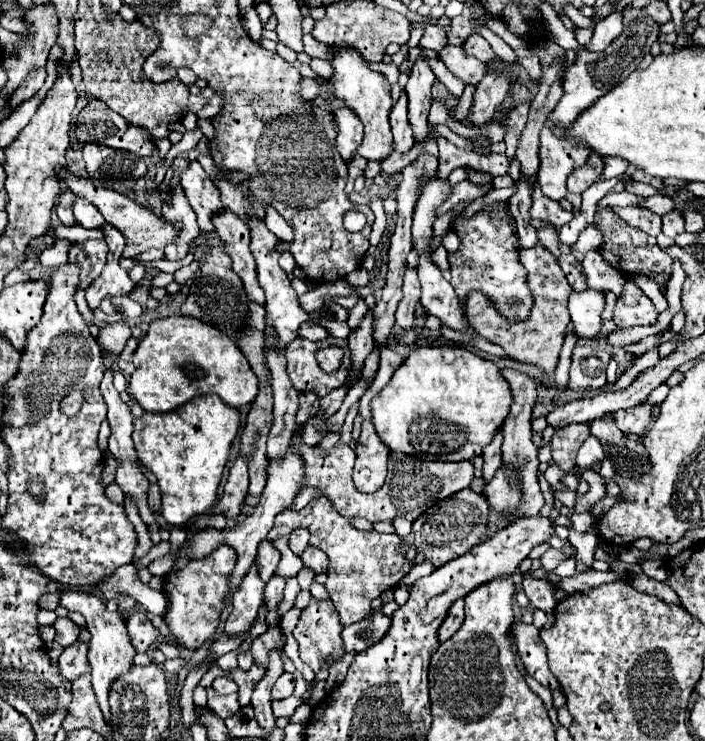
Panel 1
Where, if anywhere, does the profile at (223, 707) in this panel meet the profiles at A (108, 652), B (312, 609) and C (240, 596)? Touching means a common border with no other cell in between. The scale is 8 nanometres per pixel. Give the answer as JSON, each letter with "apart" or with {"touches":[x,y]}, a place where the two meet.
{"A":"apart","B":"apart","C":"apart"}

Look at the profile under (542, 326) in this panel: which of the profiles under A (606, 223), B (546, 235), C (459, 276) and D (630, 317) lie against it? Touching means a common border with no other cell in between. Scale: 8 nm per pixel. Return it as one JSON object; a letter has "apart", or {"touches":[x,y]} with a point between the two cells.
{"A":"apart","B":{"touches":[547,250]},"C":{"touches":[495,302]},"D":"apart"}

